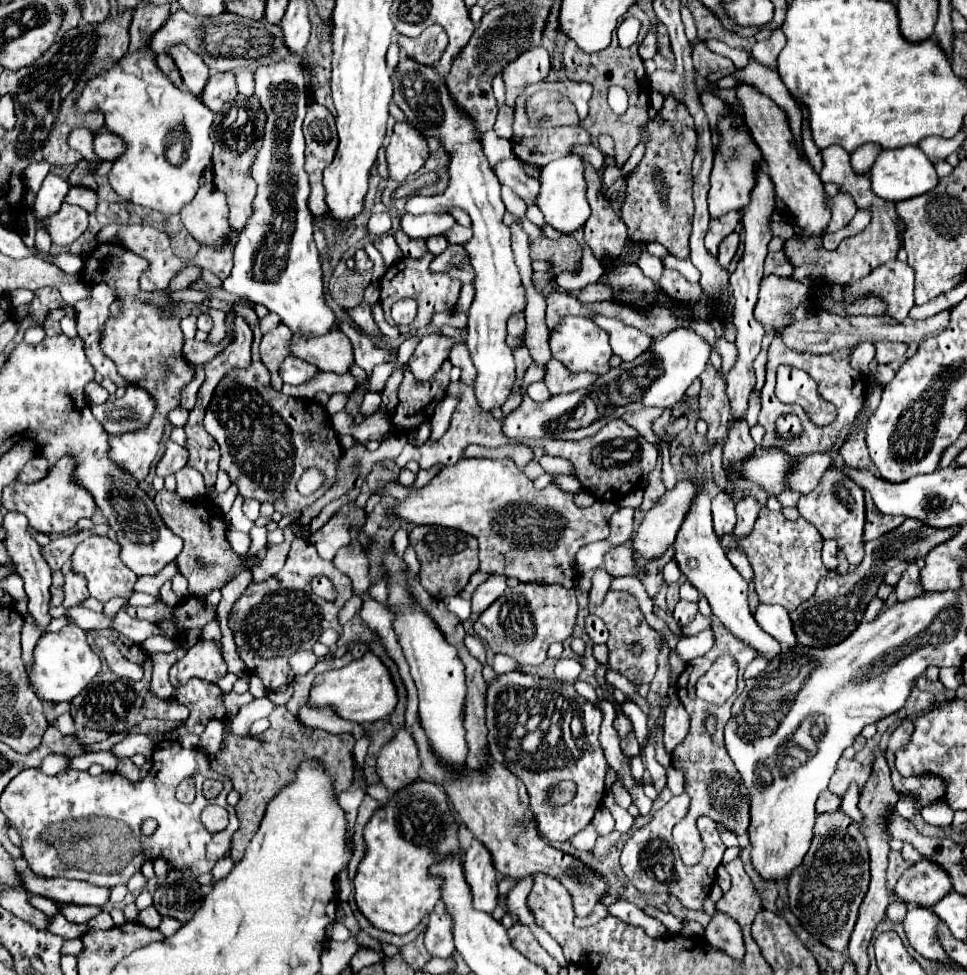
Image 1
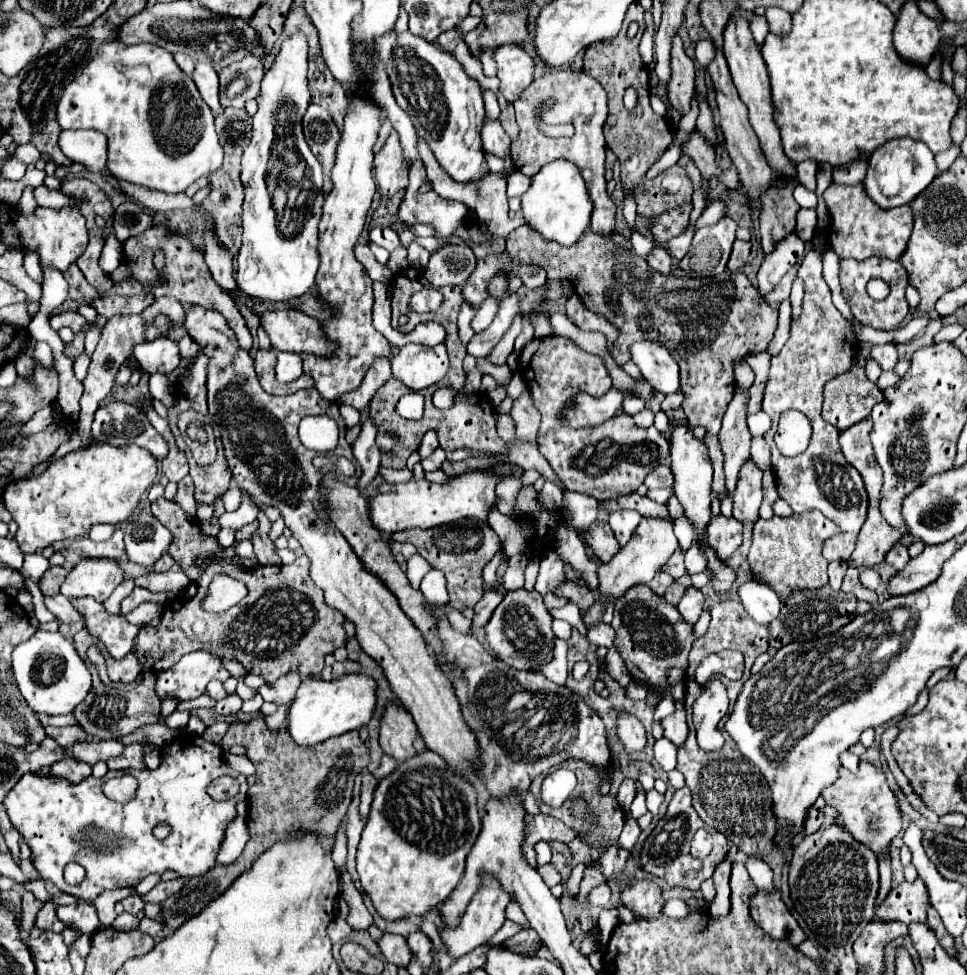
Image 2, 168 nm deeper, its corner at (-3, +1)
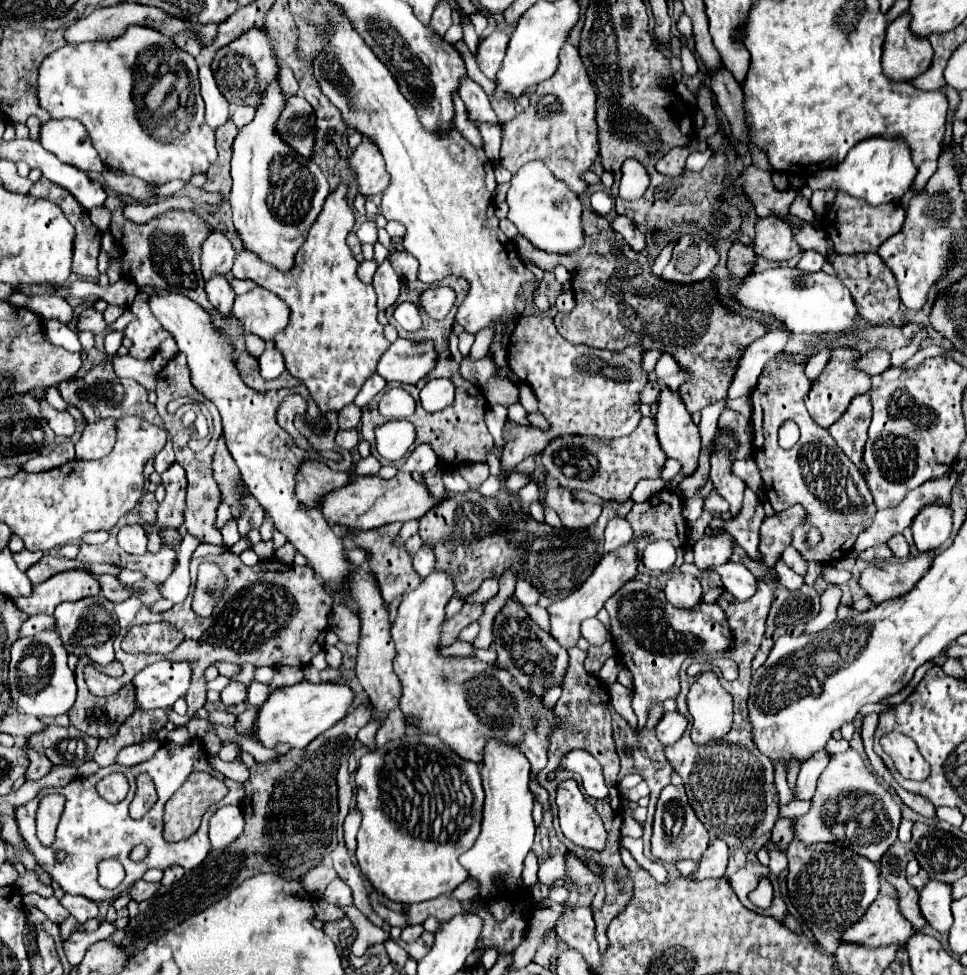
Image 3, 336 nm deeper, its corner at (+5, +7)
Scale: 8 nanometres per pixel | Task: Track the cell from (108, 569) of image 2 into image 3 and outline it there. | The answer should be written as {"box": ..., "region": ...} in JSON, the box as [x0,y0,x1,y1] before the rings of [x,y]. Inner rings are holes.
{"box":[15,570,101,614],"region":[[[65,570],[51,576],[43,584],[33,588],[29,598],[17,598],[15,604],[25,614],[53,614],[57,604],[69,600],[81,600],[85,596],[97,596],[101,592],[99,580],[89,570]]]}

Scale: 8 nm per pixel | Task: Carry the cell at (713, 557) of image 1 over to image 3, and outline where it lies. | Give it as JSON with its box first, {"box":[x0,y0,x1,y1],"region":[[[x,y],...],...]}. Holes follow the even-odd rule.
{"box":[655,388,701,474],"region":[[[661,388],[659,410],[655,416],[657,436],[663,452],[669,458],[681,462],[681,474],[693,474],[697,470],[701,438],[699,428],[691,422],[691,414],[685,410],[681,398],[669,388]]]}

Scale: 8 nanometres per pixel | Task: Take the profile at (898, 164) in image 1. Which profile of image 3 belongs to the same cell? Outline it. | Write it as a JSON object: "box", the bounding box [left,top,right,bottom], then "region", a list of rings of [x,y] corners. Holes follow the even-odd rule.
{"box":[807,136,919,206],"region":[[[873,136],[873,140],[865,140],[857,144],[857,148],[849,150],[847,158],[841,164],[811,174],[807,178],[807,186],[811,190],[843,190],[855,198],[867,200],[871,206],[879,206],[885,202],[899,202],[903,194],[911,188],[917,172],[919,170],[913,164],[913,158],[909,156],[909,148],[905,148],[901,140],[885,140],[883,136]]]}

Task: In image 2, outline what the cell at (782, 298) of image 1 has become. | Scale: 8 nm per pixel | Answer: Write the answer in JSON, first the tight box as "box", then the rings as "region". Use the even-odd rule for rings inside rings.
{"box":[757,233,805,294],"region":[[[795,233],[779,240],[773,252],[763,258],[763,264],[757,272],[759,292],[769,294],[775,288],[775,284],[779,284],[779,280],[785,276],[785,272],[797,264],[797,260],[803,256],[803,250],[805,242]]]}

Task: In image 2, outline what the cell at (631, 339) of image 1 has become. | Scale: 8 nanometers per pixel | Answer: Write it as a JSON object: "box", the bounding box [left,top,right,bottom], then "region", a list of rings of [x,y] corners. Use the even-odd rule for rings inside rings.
{"box":[633,342,679,394],"region":[[[637,342],[637,346],[633,346],[633,360],[655,392],[671,394],[679,390],[679,366],[665,346],[657,342]]]}

